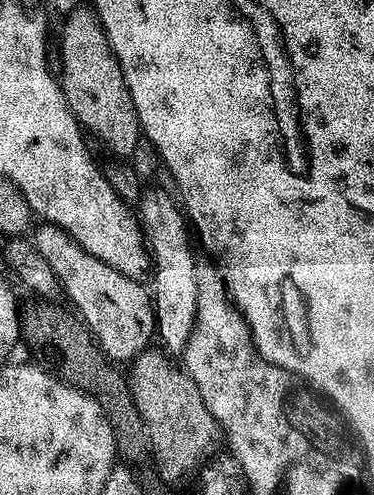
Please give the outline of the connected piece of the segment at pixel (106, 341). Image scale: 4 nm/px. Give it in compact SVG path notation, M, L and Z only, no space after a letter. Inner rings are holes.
M38 224L33 227L32 241L36 252L48 260L48 268L58 277L58 285L70 297L69 305L73 307L79 318L90 327L94 341L98 343L107 358L115 364L133 363L151 345L156 334L156 323L154 320L154 303L149 289L141 286L138 278L130 278L124 272L120 272L115 266L104 264L96 256L89 254L76 240L72 240L70 234L66 234L59 226L49 224Z

